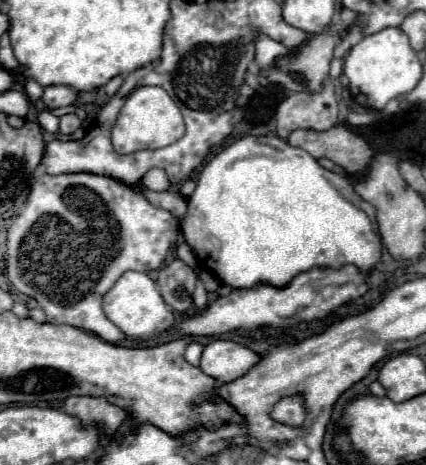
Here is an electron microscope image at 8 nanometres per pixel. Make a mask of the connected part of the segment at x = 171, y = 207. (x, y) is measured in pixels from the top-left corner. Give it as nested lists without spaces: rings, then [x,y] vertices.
[[[137,183],[133,187],[137,193],[141,193],[143,197],[147,197],[147,201],[151,201],[151,205],[159,207],[159,209],[167,209],[169,213],[173,213],[179,223],[183,221],[183,215],[187,211],[187,201],[179,195],[179,193],[173,193],[173,191],[163,191],[163,193],[157,193],[157,191],[151,191],[147,189],[143,183]]]

